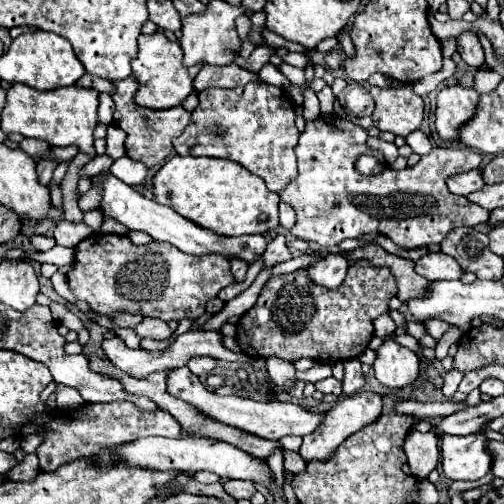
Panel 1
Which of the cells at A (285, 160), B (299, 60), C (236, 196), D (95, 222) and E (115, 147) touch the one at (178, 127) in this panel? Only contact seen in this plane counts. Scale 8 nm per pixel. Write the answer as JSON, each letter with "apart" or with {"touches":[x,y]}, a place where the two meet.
{"A":{"touches":[180,133]},"B":"apart","C":{"touches":[168,158]},"D":"apart","E":{"touches":[125,136]}}

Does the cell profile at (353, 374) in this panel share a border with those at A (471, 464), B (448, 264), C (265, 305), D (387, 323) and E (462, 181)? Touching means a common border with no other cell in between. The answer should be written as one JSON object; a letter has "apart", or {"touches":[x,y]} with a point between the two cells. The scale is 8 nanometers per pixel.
{"A":"apart","B":"apart","C":{"touches":[350,359]},"D":"apart","E":"apart"}

